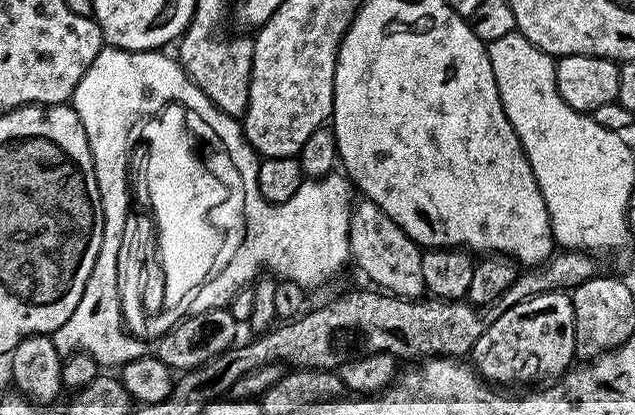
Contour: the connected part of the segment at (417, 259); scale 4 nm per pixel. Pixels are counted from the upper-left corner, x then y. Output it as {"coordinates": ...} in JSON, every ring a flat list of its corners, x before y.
{"coordinates":[[360,197,353,202,348,236,351,262,357,263,361,273,373,279,377,288,390,295,399,295,401,299,419,299,425,294,420,244,415,243,394,220,386,217,386,213,382,213,374,201]]}

